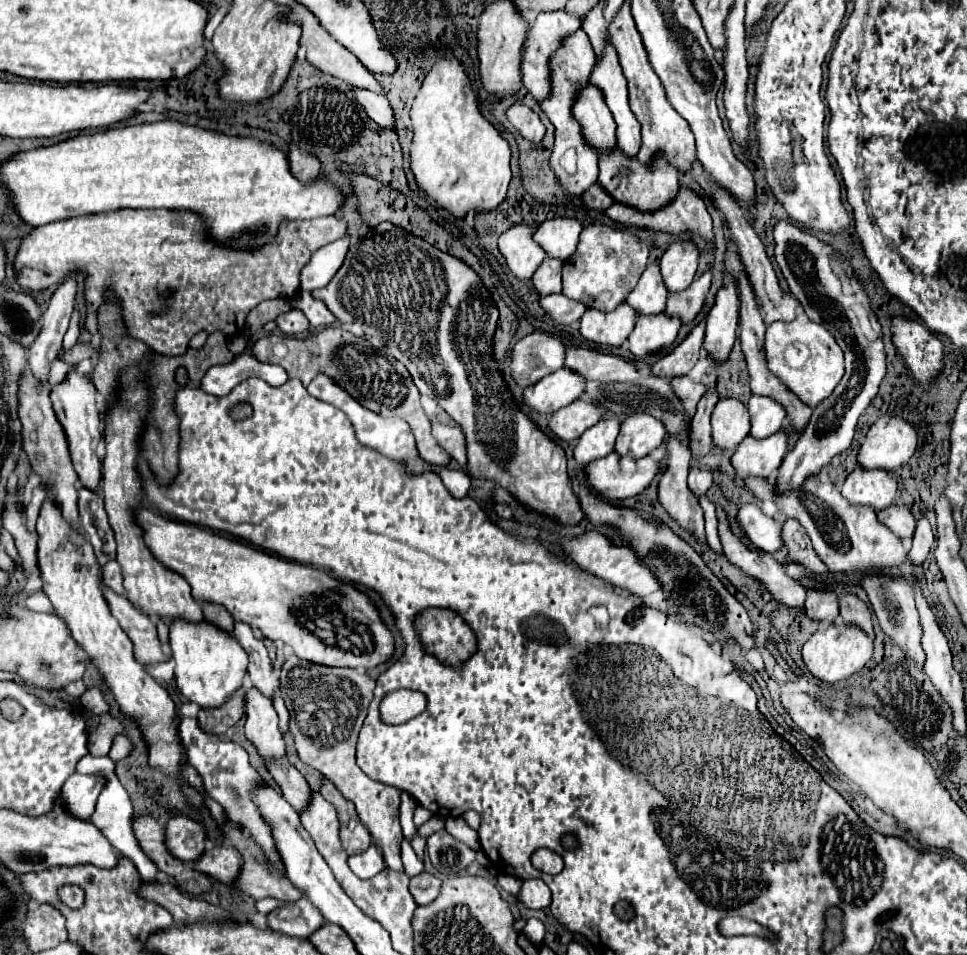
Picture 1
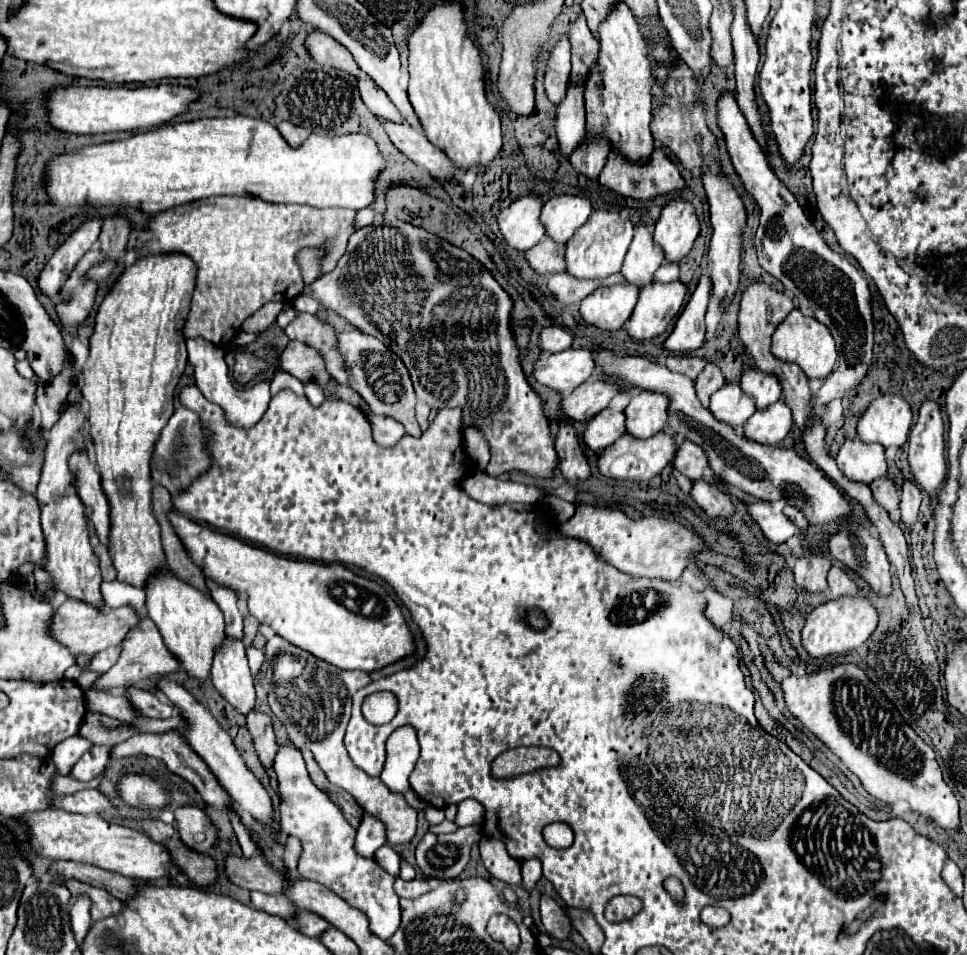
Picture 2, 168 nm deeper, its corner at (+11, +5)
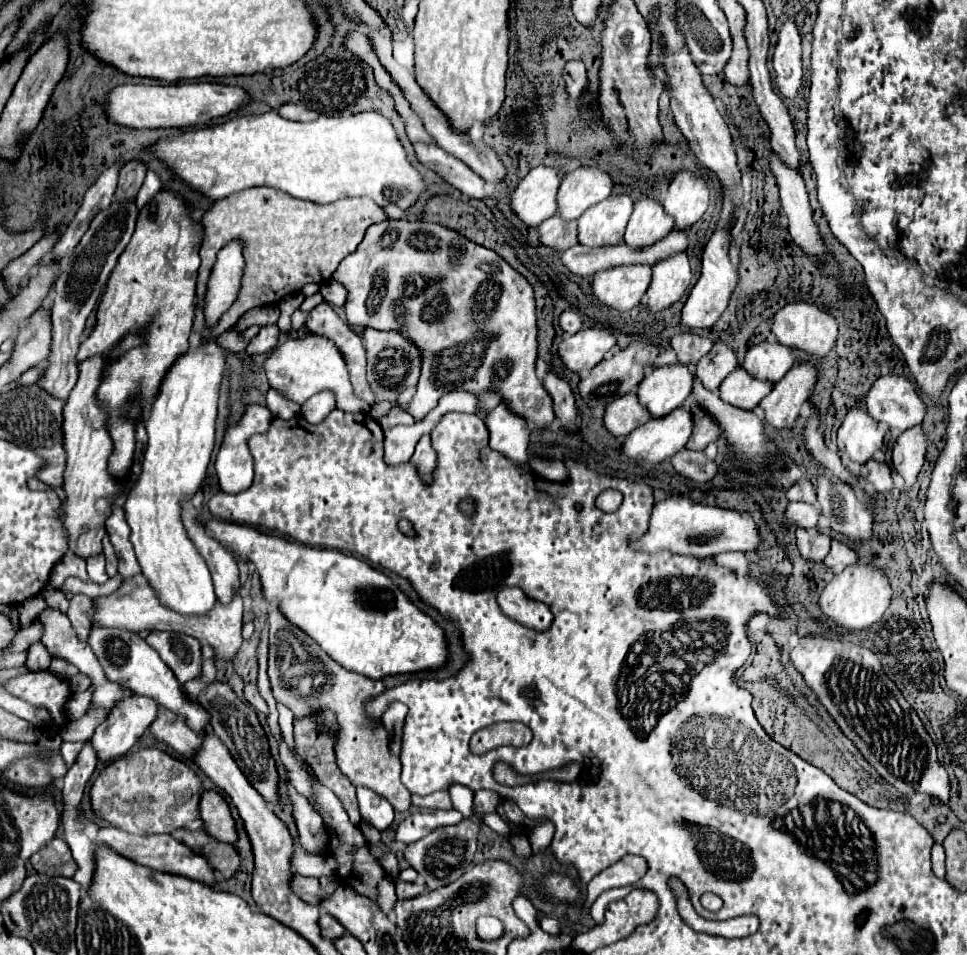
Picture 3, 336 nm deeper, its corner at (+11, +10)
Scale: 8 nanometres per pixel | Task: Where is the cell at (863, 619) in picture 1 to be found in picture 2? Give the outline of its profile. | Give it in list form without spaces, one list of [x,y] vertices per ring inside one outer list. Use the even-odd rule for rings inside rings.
[[[831,567],[827,581],[829,581],[829,589],[831,589],[833,599],[839,599],[843,595],[857,595],[857,585],[843,569]]]

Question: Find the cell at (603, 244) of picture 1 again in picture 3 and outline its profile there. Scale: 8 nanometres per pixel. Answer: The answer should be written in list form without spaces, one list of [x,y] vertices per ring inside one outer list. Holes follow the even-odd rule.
[[[617,194],[591,206],[579,218],[579,242],[595,248],[619,244],[631,212],[633,200],[627,194]]]

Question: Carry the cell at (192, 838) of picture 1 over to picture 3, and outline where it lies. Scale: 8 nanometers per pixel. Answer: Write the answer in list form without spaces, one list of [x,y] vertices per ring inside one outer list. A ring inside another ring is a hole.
[[[207,790],[201,796],[201,818],[207,826],[207,832],[223,842],[237,842],[237,830],[235,830],[235,818],[229,810],[229,804],[223,800],[223,796],[215,790]]]

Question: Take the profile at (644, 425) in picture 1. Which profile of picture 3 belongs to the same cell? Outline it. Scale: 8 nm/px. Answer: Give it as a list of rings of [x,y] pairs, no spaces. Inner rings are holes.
[[[675,362],[671,366],[655,366],[655,370],[643,378],[637,388],[641,404],[653,416],[665,416],[679,408],[693,390],[695,368]]]

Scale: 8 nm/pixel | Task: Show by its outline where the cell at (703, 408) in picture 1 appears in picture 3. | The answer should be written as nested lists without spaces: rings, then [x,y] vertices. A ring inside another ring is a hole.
[[[715,342],[713,348],[697,362],[697,378],[703,382],[703,386],[711,392],[715,392],[725,376],[737,368],[737,356],[731,346]]]

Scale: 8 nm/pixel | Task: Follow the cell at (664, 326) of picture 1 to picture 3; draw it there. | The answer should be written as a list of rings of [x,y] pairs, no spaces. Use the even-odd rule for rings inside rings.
[[[675,252],[653,266],[651,288],[647,290],[645,304],[657,312],[677,302],[689,288],[691,268],[687,252]]]

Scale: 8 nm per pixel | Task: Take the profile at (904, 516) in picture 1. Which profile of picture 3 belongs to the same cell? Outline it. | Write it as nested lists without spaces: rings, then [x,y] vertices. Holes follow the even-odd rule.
[[[871,458],[869,462],[865,462],[861,466],[861,476],[877,490],[877,492],[889,492],[893,488],[893,480],[891,480],[891,470],[885,462],[879,462],[875,458]]]

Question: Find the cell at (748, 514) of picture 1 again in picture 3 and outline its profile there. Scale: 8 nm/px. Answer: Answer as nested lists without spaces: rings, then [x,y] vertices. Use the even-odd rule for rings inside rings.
[[[791,502],[785,512],[787,524],[797,524],[801,528],[815,528],[819,518],[821,518],[821,508],[805,502]]]

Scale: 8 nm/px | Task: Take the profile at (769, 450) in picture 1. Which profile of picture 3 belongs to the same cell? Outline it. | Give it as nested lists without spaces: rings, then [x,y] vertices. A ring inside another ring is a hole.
[[[811,362],[795,364],[761,400],[761,408],[765,412],[765,422],[775,428],[793,426],[797,420],[801,406],[809,400],[817,382],[817,368]]]

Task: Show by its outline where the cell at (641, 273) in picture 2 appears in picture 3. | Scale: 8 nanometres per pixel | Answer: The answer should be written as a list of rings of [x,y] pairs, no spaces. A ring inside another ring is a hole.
[[[643,196],[633,206],[633,214],[625,232],[625,242],[631,246],[647,246],[655,240],[661,240],[671,230],[673,216],[669,216],[657,200]]]

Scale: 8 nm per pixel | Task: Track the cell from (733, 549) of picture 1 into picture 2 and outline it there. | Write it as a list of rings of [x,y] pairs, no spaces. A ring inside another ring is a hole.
[[[705,479],[695,481],[695,487],[691,491],[693,501],[709,515],[715,519],[731,519],[735,513],[735,507],[731,503],[731,499],[721,493],[715,485],[707,483]]]

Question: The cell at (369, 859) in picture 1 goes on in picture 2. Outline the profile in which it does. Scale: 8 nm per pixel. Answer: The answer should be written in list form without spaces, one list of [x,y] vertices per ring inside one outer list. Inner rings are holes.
[[[363,815],[363,821],[357,829],[357,839],[355,839],[355,851],[359,857],[373,857],[375,851],[385,843],[385,833],[379,821],[371,815]]]

